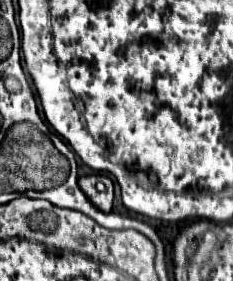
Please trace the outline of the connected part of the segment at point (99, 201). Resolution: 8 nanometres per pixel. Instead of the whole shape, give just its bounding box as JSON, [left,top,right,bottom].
[80,174,114,212]

